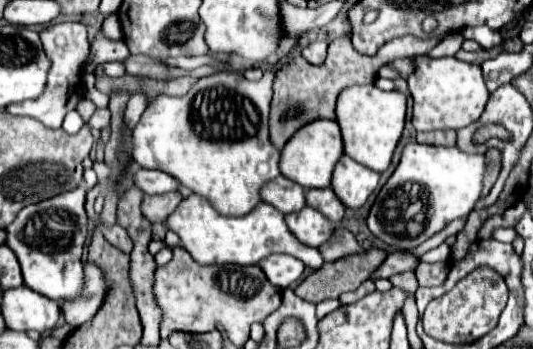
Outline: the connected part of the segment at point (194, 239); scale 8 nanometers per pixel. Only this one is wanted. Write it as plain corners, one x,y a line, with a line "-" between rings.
192,194
190,198
182,200
182,204
168,218
166,226
180,236
182,246
200,264
216,262
216,264
248,266
248,264
258,264
262,258
270,254
290,254
314,270
318,270
324,264
322,254
316,248
298,242
298,238
294,238
294,234
286,226
284,214
266,202
260,202
258,208
254,208
244,216
224,216
216,212
206,198

